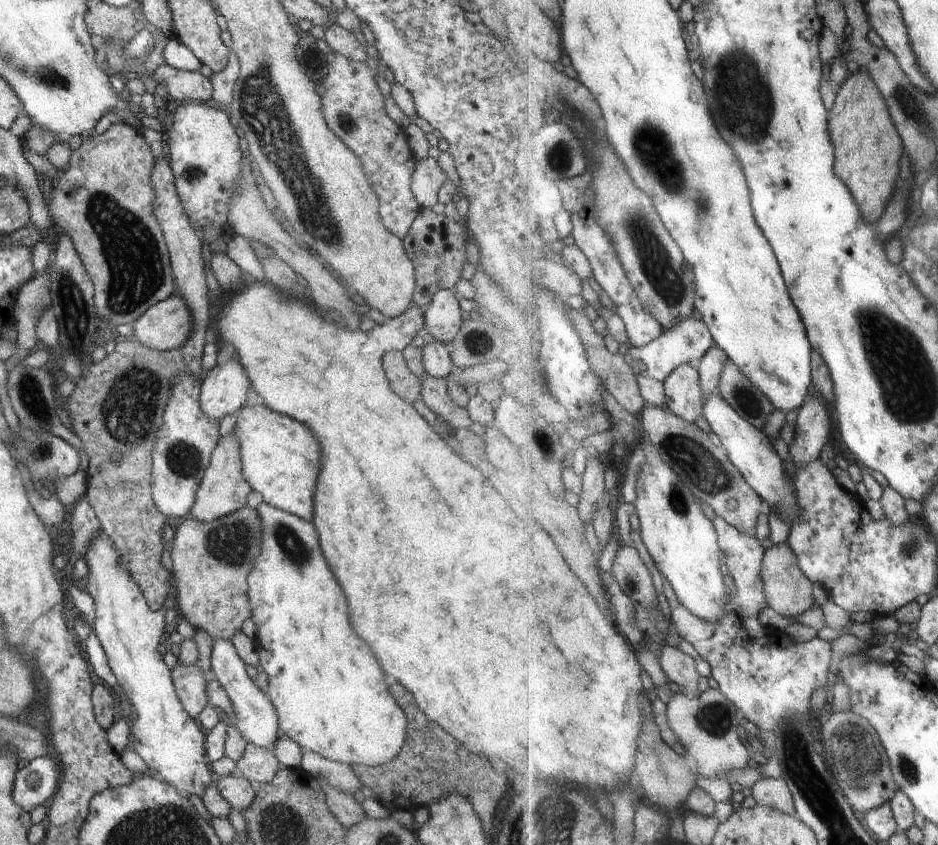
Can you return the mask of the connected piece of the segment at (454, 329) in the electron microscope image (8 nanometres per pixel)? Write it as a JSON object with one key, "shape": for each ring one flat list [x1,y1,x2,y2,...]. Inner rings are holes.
{"shape":[[440,289,425,308,426,329,435,341,446,344,458,334,463,323,457,293]]}

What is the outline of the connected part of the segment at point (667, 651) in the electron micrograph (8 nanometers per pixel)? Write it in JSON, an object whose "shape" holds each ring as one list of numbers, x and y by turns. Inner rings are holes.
{"shape":[[665,645,660,654,661,665,670,681,684,686,691,695,698,693,703,674,697,660,674,646]]}

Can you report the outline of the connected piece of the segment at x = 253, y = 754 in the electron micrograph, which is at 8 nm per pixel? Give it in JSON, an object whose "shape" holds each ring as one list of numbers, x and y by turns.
{"shape":[[247,743,244,754,235,763,243,777,253,784,266,784,274,780,281,767,271,751,252,743]]}

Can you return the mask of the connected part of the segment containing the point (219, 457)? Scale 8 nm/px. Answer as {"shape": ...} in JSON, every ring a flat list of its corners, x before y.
{"shape":[[232,431,227,436,219,438,216,448,211,454,211,461,204,471,191,514,196,520,203,523,212,522,248,506,248,494,250,492,251,486,246,482,242,472,239,440,235,432]]}

